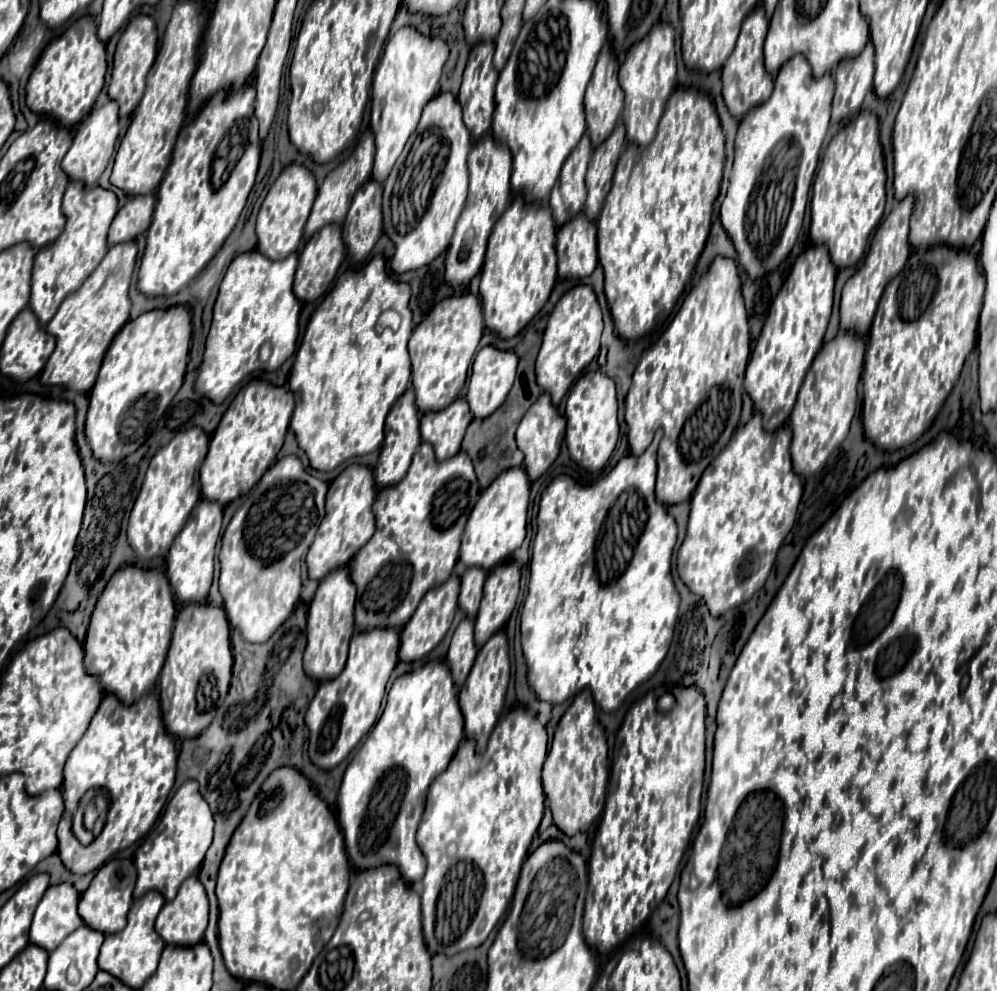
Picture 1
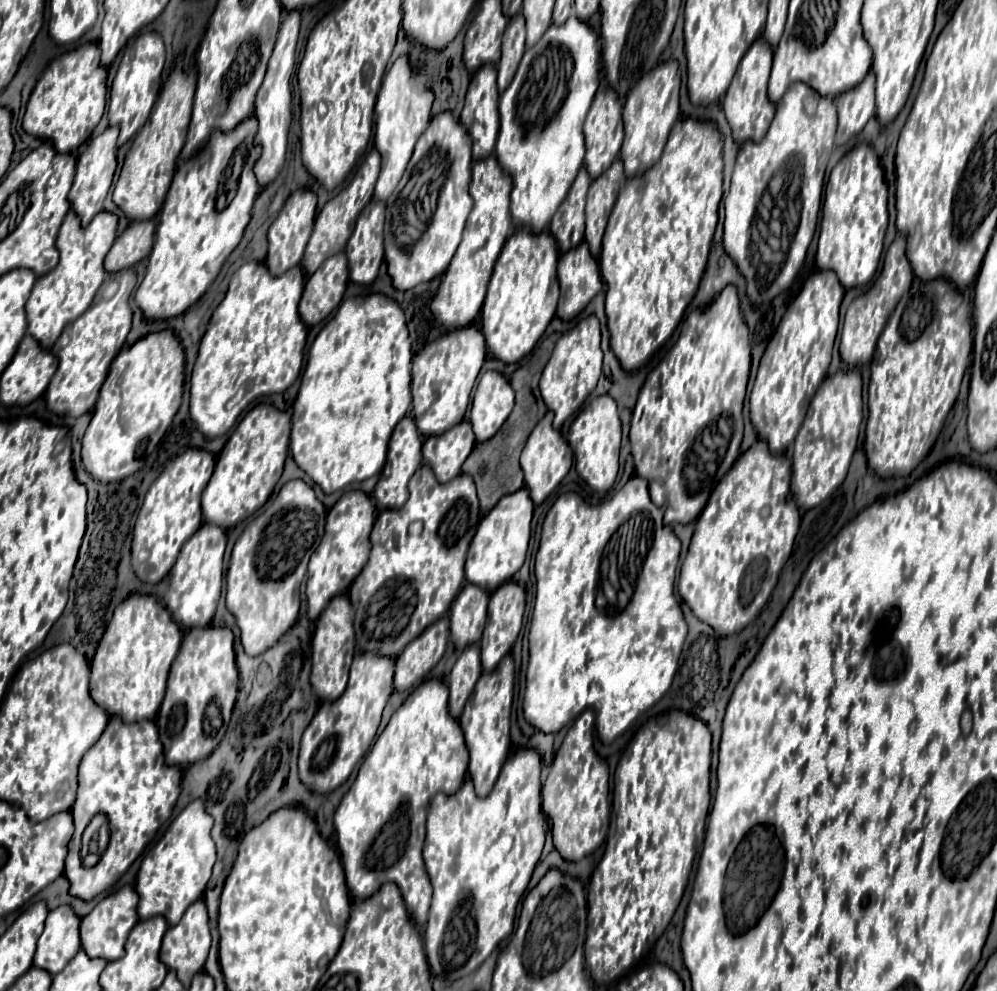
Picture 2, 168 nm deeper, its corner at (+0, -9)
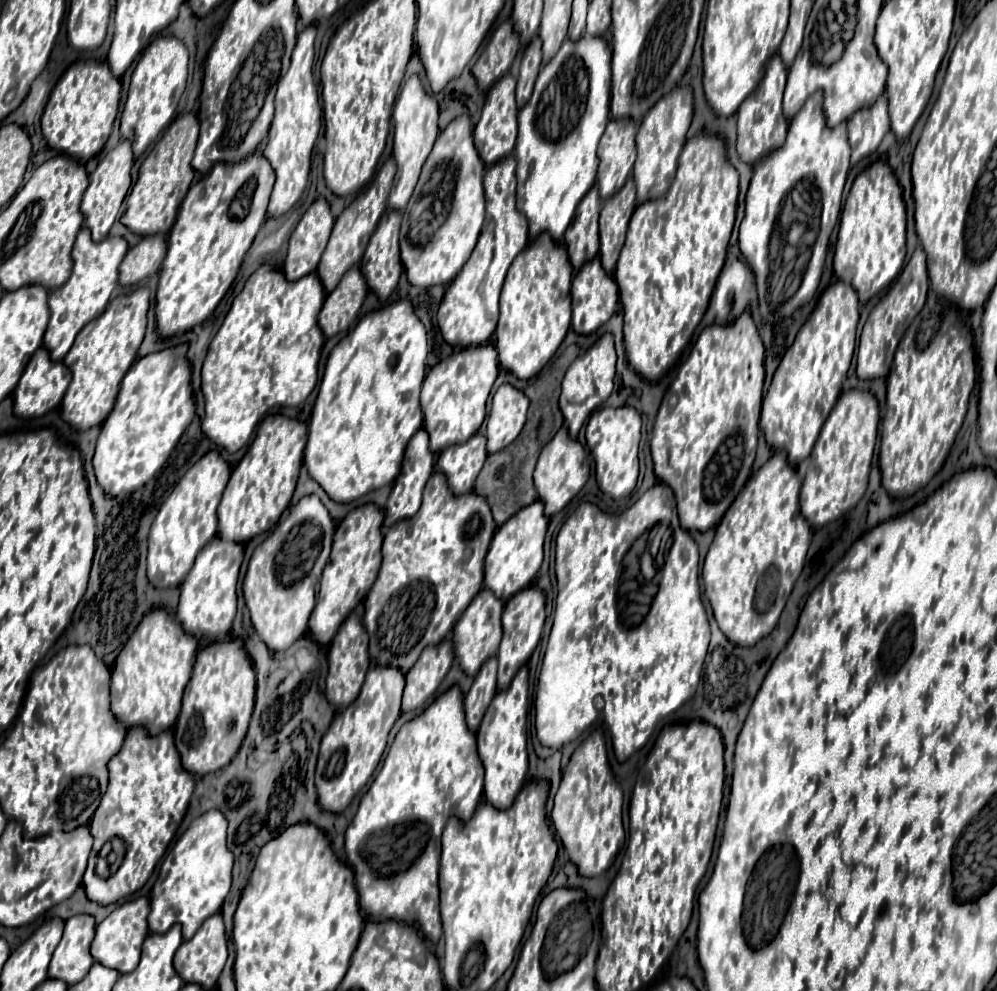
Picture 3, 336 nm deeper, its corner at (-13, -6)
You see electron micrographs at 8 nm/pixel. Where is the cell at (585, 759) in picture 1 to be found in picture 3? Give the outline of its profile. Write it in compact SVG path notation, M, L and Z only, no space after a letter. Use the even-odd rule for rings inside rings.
M601 730L589 734L573 752L571 762L563 770L561 786L555 794L551 822L569 854L569 860L577 866L577 872L585 878L605 872L625 842L623 828L623 792L611 774L607 764L605 740Z

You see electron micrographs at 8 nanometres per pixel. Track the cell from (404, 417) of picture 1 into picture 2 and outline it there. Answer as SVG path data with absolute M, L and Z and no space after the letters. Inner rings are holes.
M404 417L404 419L398 421L398 425L394 427L394 433L390 437L386 463L384 463L380 479L378 479L378 483L376 483L374 491L372 491L374 505L378 509L402 507L406 503L406 499L408 499L408 479L420 467L420 463L422 463L422 435L420 435L414 419L412 417Z

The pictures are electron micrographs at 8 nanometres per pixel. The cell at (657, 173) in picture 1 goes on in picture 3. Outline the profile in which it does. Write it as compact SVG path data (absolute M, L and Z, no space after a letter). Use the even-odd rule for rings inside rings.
M697 134L687 140L681 156L677 176L669 192L657 200L637 206L631 218L627 242L617 262L615 280L619 286L619 300L623 312L623 335L627 360L645 380L659 380L675 364L683 348L689 344L697 324L701 322L717 276L725 264L727 246L737 212L739 194L737 170L727 160L727 150L721 138Z

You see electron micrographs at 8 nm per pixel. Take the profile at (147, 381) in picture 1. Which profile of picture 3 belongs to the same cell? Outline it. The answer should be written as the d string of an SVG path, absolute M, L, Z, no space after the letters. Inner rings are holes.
M187 344L139 358L121 382L121 390L109 418L103 422L93 468L99 486L111 498L133 494L145 486L167 462L181 434L195 416L191 396L191 370L185 358Z

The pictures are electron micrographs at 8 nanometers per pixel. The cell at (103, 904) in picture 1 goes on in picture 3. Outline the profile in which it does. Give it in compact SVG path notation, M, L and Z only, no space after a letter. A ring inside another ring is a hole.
M137 898L137 900L121 904L101 924L97 924L95 940L93 940L91 948L89 948L91 956L95 958L95 962L99 962L99 964L103 964L107 968L115 968L121 974L133 972L137 968L137 964L139 964L141 944L143 944L143 940L149 934L147 916L149 916L149 902L147 902L147 898Z

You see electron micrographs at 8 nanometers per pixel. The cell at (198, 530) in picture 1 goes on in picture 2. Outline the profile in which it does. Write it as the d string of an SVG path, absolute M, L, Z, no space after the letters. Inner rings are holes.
M202 523L202 527L182 545L182 551L170 571L170 589L164 597L166 609L182 629L210 625L222 589L224 549L226 531L214 523Z

